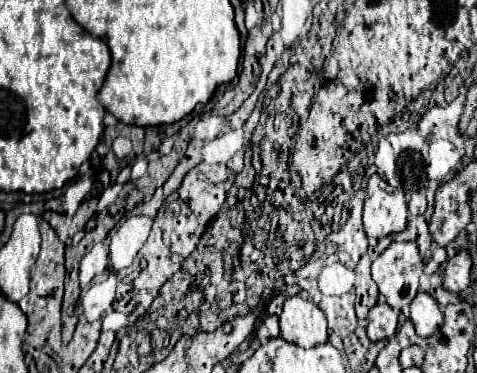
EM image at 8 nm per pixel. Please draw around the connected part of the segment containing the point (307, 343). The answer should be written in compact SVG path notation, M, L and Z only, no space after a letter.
M292 296L284 302L280 314L280 334L284 340L302 348L312 348L328 340L326 318L322 310L300 296Z

